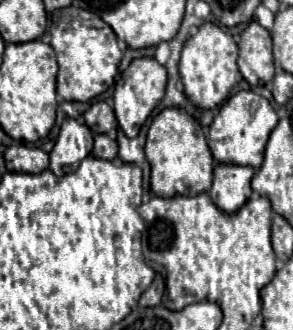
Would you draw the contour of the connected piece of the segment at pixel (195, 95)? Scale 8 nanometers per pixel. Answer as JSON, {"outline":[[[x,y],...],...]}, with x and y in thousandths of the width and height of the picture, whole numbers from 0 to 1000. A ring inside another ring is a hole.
{"outline":[[[730,67],[689,73],[676,97],[635,121],[614,170],[614,236],[642,303],[662,309],[676,327],[737,327],[744,315],[758,315],[819,236],[805,182],[812,139],[799,115]]]}

